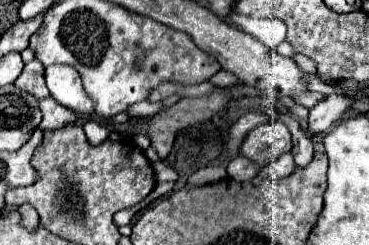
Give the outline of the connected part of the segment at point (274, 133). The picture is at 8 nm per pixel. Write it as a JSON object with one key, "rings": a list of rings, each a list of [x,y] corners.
{"rings":[[[269,121],[255,127],[241,145],[241,155],[257,161],[261,167],[271,165],[279,155],[291,151],[291,133],[285,123]]]}

